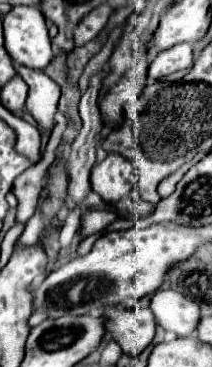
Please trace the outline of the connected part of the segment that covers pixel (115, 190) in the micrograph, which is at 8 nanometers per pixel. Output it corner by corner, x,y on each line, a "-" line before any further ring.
106,155
102,163
92,169
90,175
92,191
100,195
106,203
116,203
124,199
134,187
134,167
120,155

